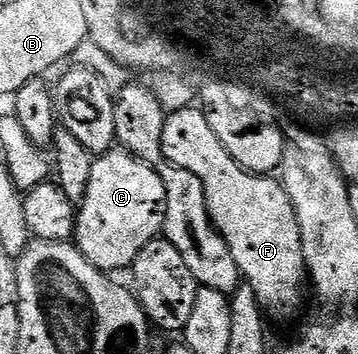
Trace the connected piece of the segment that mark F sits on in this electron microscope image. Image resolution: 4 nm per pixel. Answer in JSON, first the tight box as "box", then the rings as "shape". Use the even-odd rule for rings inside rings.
{"box":[162,106,308,320],"shape":[[[191,106],[167,115],[162,135],[162,153],[166,163],[175,164],[180,170],[188,170],[202,183],[210,223],[214,225],[215,232],[228,246],[232,258],[236,258],[236,266],[240,270],[243,281],[256,294],[263,313],[270,318],[279,316],[282,320],[296,315],[298,307],[302,304],[302,283],[307,283],[308,273],[304,246],[300,238],[300,226],[286,189],[277,179],[269,175],[250,172],[247,168],[239,166],[236,158],[232,158],[232,154],[224,150],[212,126],[208,126],[205,112],[198,106]]]}

